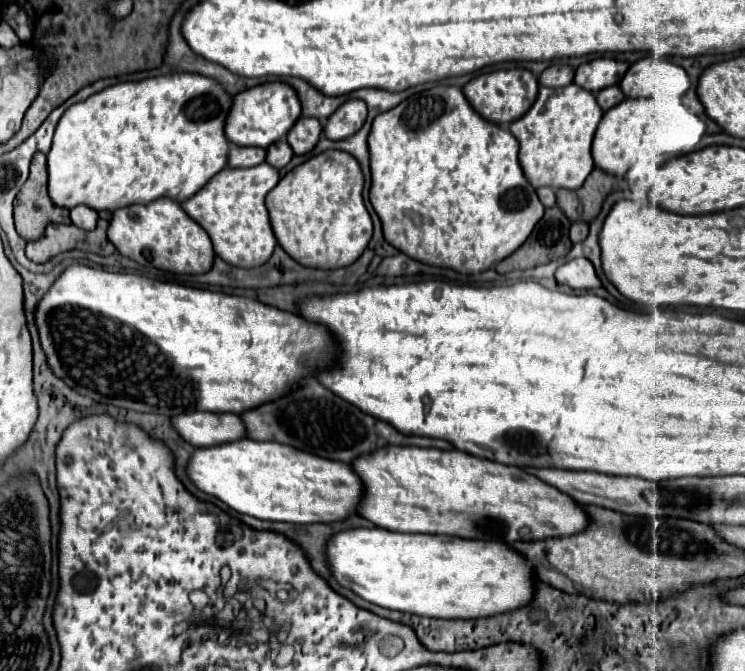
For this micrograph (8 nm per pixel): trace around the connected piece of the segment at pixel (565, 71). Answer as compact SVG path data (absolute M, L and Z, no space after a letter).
M555 64L555 66L549 66L539 76L539 84L547 86L547 88L563 88L563 86L567 86L567 84L573 82L573 76L575 76L575 70L571 66Z

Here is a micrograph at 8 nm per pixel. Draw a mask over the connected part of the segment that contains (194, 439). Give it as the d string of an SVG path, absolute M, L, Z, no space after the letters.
M213 412L181 414L173 418L173 426L189 444L197 448L211 448L247 436L245 424L239 414L213 414Z

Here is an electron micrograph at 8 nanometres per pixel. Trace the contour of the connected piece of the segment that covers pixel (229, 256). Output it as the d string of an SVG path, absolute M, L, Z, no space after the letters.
M267 162L253 168L223 168L195 196L181 202L181 208L205 228L219 258L239 268L257 268L269 260L277 246L265 208L265 196L277 182L279 172Z

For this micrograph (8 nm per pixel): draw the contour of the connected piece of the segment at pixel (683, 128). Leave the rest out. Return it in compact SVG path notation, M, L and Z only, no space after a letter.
M637 98L623 100L615 108L603 114L599 128L593 140L593 160L595 166L611 176L623 178L627 170L643 156L661 156L661 158L677 158L695 150L699 140L705 134L707 116L691 112L681 102L665 106L653 98Z

